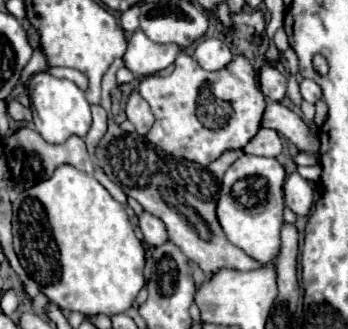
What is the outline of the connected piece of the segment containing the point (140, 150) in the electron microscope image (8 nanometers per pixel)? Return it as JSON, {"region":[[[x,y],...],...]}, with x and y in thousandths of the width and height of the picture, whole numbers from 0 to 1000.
{"region":[[[333,176],[293,237],[287,316],[310,334],[310,401],[293,413],[293,426],[276,444],[276,462],[270,462],[276,505],[299,517],[299,529],[362,584],[362,596],[391,602],[420,644],[460,663],[477,681],[489,736],[506,742],[534,772],[540,790],[557,790],[586,821],[592,839],[615,833],[626,815],[644,815],[644,809],[667,809],[684,821],[730,821],[736,809],[747,809],[736,790],[724,790],[707,766],[695,766],[684,748],[672,748],[649,723],[621,663],[621,608],[632,590],[632,553],[638,553],[644,517],[655,517],[655,505],[678,480],[690,480],[701,462],[661,456],[661,462],[644,462],[609,498],[575,505],[540,486],[506,486],[500,474],[420,432],[414,413],[351,401],[316,347],[316,316],[322,316],[316,280],[333,261],[333,219],[351,201],[356,188]]]}

